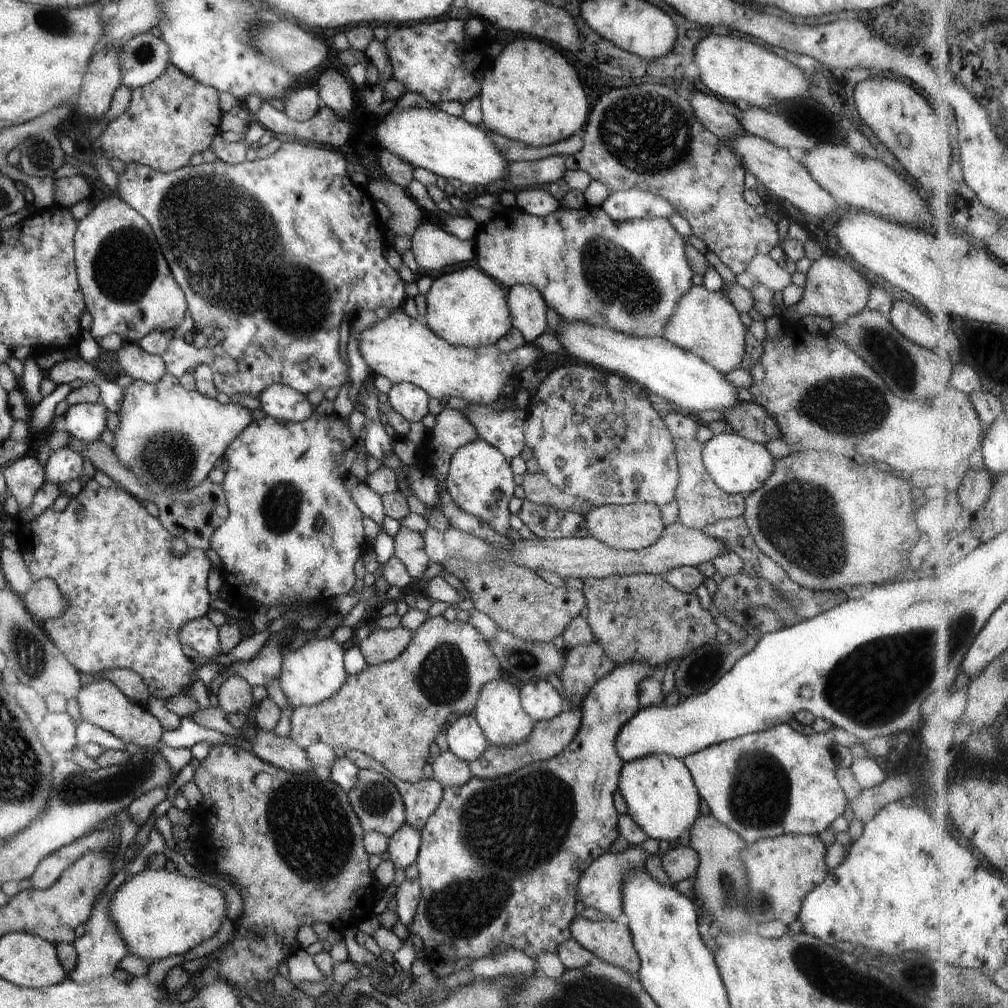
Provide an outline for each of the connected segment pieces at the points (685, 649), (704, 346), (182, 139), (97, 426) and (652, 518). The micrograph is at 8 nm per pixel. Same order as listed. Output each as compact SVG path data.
M651 573L629 574L623 576L609 575L605 578L583 578L581 579L584 599L584 617L587 626L593 633L594 640L603 646L603 652L615 665L623 662L647 662L651 668L668 664L672 660L680 661L687 656L691 650L703 646L706 642L713 641L716 632L710 611L702 609L699 599L695 593L684 593L673 588L662 575Z
M691 286L675 304L675 310L667 324L663 326L663 337L678 346L681 350L687 350L707 362L721 374L731 372L739 368L741 358L745 354L745 332L739 313L735 306L725 298L725 292L719 289L717 292L707 291L702 286Z
M169 62L155 80L132 89L125 112L111 120L99 136L99 150L107 162L115 158L125 164L135 162L159 172L171 172L211 144L211 138L220 132L221 115L218 90L193 80Z
M99 402L75 403L69 405L59 419L61 428L77 440L91 444L100 440L99 435L105 430L105 407Z
M653 503L596 506L585 514L584 520L590 537L621 550L639 550L655 544L664 527L659 506Z

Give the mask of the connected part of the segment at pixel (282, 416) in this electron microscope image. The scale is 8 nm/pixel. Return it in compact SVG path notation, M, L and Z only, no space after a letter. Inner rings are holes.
M269 384L257 394L260 409L278 421L303 422L313 414L314 407L305 394L285 384Z

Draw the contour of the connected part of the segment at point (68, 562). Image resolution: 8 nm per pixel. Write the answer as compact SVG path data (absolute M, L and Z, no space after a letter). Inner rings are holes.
M93 478L86 479L84 487L81 492L71 497L69 504L63 510L53 510L52 506L45 508L40 514L34 516L30 520L23 522L18 528L17 536L19 551L29 570L29 576L34 582L39 578L47 577L55 581L59 592L63 594L63 598L67 598L67 608L57 615L55 618L47 618L42 625L47 631L47 636L53 643L53 646L61 654L63 658L83 674L96 673L99 670L112 668L127 668L139 674L143 684L147 686L149 695L165 700L173 695L181 695L183 688L191 686L197 680L197 668L200 667L199 662L187 658L181 651L181 644L178 640L177 632L185 622L191 622L196 618L205 616L207 610L210 608L209 600L211 594L207 590L207 572L211 567L209 560L205 556L205 551L201 549L185 550L181 556L175 556L171 552L171 534L161 526L161 522L156 517L149 515L145 511L144 503L139 501L136 497L124 491L117 484L109 487L101 487ZM78 510L82 511L82 517L77 518Z

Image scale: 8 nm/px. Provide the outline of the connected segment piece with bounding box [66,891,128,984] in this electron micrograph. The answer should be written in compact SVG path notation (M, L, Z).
M113 891L103 892L97 898L97 902L92 904L89 918L83 923L83 935L72 943L77 955L77 962L73 970L66 974L67 980L71 980L71 982L79 984L79 982L91 982L91 978L97 978L97 976L109 976L118 967L119 960L128 953L123 938L119 938L119 930L115 930L115 924L106 918L111 894Z

